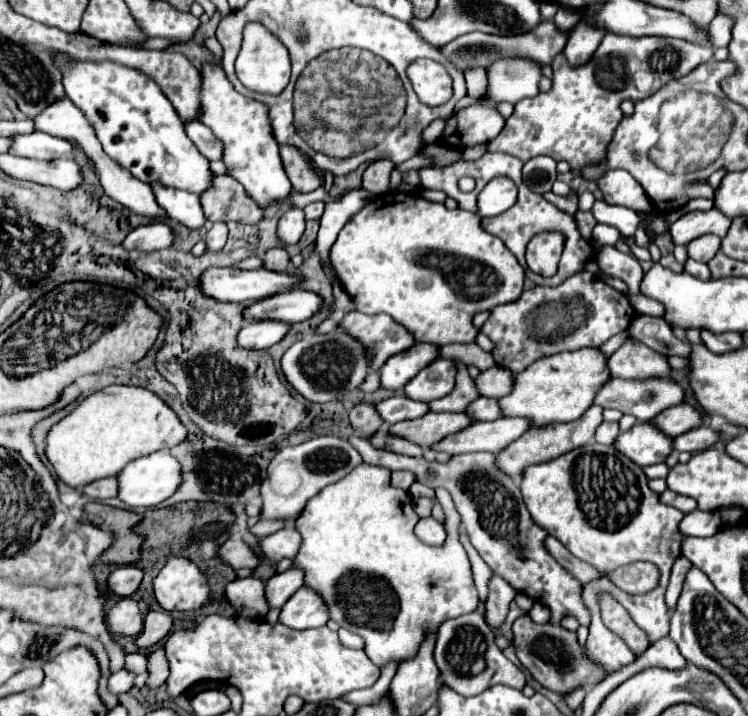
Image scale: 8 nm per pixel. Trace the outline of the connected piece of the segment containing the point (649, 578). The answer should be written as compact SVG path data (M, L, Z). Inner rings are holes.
M633 562L623 568L617 568L611 574L611 580L629 594L647 594L659 582L659 570L651 562Z

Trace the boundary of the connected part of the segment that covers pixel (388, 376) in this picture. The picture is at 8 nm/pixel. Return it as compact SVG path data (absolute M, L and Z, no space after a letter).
M417 342L409 350L395 354L385 362L385 366L379 372L379 382L381 388L391 390L391 392L401 392L403 386L429 362L437 358L437 346L435 344L425 344Z

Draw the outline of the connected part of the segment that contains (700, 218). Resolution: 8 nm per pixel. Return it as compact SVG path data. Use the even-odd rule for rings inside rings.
M711 208L707 212L689 212L683 214L675 224L671 224L669 234L675 246L685 246L691 240L705 236L705 234L717 234L723 238L731 226L731 220L723 216L719 210Z

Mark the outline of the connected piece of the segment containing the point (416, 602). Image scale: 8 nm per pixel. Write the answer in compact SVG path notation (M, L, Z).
M361 464L353 468L337 484L325 486L319 494L309 498L305 510L295 520L295 530L301 534L301 550L293 558L293 566L305 570L305 588L315 590L329 610L329 618L341 628L359 634L365 642L365 654L373 664L383 666L389 660L405 660L415 656L425 632L437 630L441 622L473 612L479 604L479 596L471 576L471 564L463 544L459 542L461 516L457 514L451 494L437 488L435 494L443 504L449 536L441 548L417 542L413 528L417 514L413 512L413 500L401 488L389 484L391 472L381 466Z

